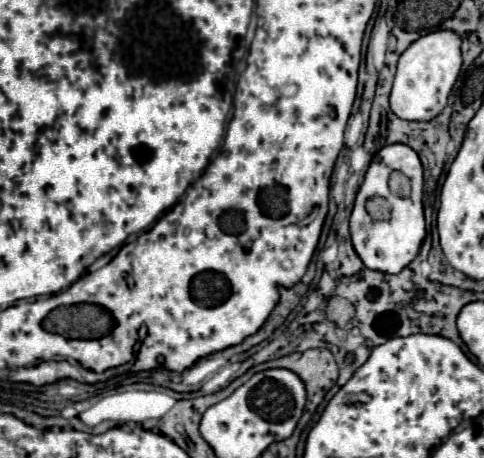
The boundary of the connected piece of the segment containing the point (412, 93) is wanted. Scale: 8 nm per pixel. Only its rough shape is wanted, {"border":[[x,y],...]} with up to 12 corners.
{"border":[[420,36],[400,54],[390,108],[434,120],[462,68],[460,36]]}

